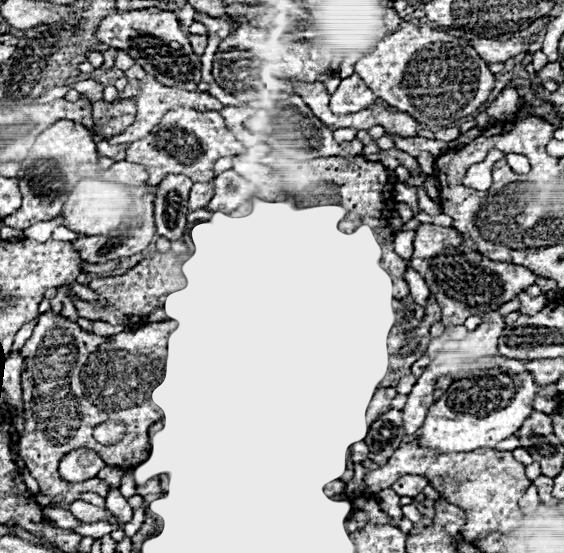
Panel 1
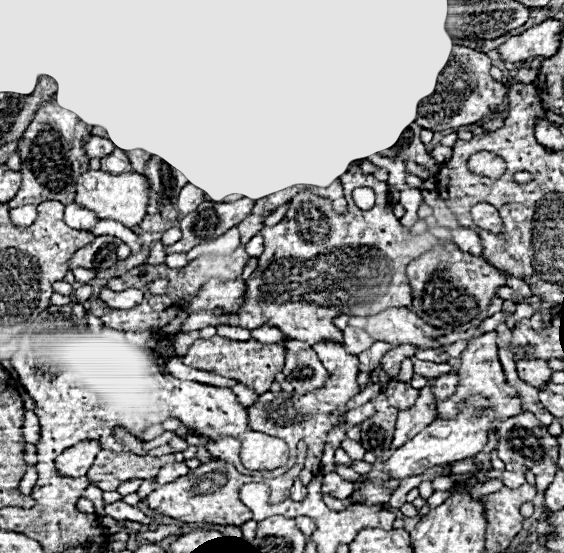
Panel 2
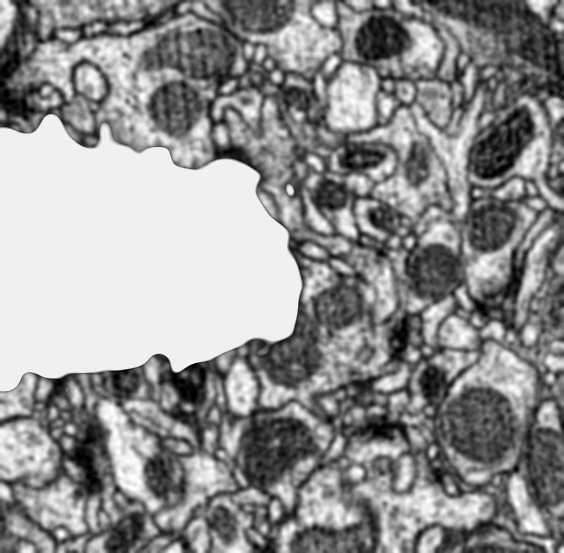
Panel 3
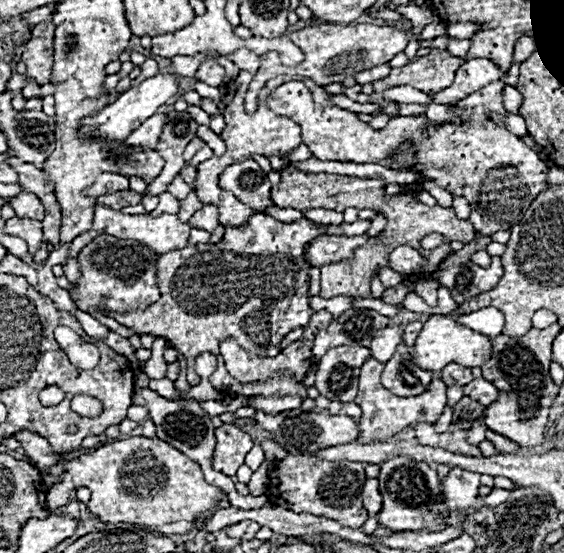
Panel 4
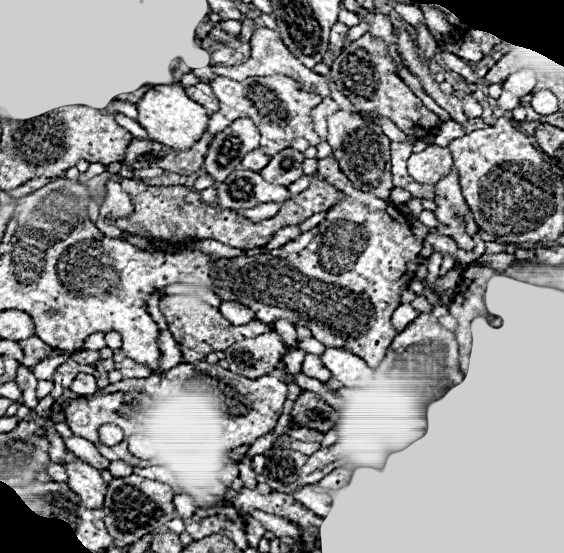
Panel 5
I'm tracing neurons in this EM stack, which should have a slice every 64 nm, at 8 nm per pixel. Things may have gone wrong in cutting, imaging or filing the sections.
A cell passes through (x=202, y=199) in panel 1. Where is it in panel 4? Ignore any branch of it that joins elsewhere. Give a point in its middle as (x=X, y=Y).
(x=385, y=342)

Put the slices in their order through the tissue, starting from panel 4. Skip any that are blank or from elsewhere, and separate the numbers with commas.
4, 2, 3, 5, 1

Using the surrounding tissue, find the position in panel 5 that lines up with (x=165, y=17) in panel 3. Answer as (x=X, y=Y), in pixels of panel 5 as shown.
(x=2, y=226)

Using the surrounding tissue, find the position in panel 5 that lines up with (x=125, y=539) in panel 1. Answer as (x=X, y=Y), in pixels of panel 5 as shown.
(x=15, y=412)

